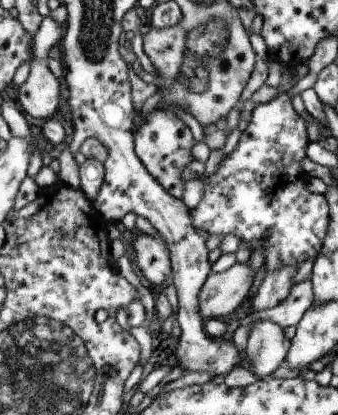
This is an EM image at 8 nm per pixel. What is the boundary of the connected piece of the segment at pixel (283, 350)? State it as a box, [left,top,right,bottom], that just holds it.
[247,320,292,380]

